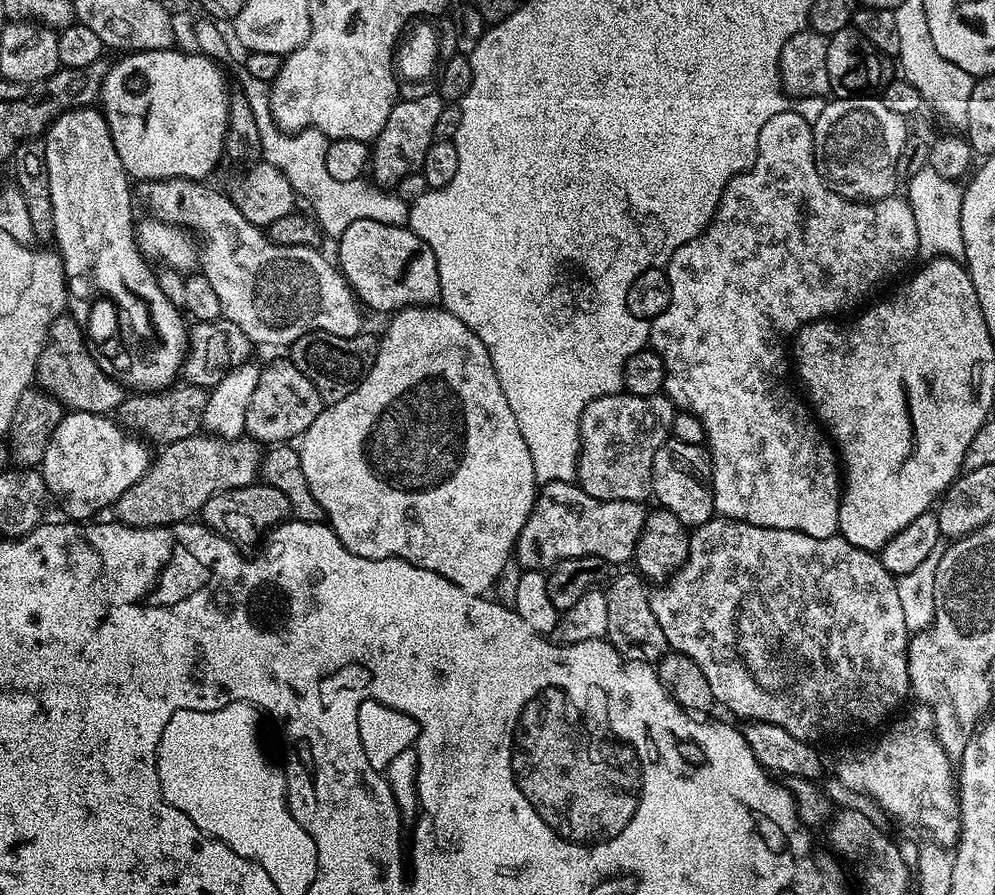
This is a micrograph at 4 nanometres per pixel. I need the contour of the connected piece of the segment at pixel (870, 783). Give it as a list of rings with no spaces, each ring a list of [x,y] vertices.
[[[915,707],[901,720],[893,719],[869,748],[852,748],[842,753],[836,760],[834,776],[851,790],[863,792],[876,801],[881,813],[889,812],[898,823],[928,832],[933,845],[952,846],[960,837],[954,760],[938,742],[934,714],[926,707]]]

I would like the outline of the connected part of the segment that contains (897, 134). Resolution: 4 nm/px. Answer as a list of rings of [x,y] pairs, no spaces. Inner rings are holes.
[[[879,95],[842,96],[832,98],[825,103],[822,114],[818,114],[812,124],[812,141],[814,142],[814,162],[818,174],[829,188],[833,188],[847,200],[862,200],[871,202],[887,196],[897,195],[898,177],[895,166],[898,164],[898,154],[901,154],[903,144],[910,135],[905,117],[894,114],[879,98]]]

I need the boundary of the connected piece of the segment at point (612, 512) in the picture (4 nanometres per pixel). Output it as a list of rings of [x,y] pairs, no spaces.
[[[550,482],[537,491],[532,513],[516,539],[514,559],[521,569],[529,572],[551,570],[556,564],[579,556],[597,556],[608,566],[624,564],[627,560],[629,563],[636,555],[638,538],[649,514],[649,509],[644,507],[638,500],[599,500],[586,494],[576,482]]]

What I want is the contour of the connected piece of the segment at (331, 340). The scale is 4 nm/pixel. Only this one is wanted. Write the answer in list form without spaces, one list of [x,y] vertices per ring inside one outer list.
[[[311,332],[308,336],[298,338],[290,346],[290,359],[310,382],[314,382],[314,390],[318,390],[320,399],[325,405],[338,402],[346,398],[366,378],[366,374],[374,366],[374,358],[378,347],[377,337],[374,335],[351,336],[338,338],[338,334],[329,332]]]

